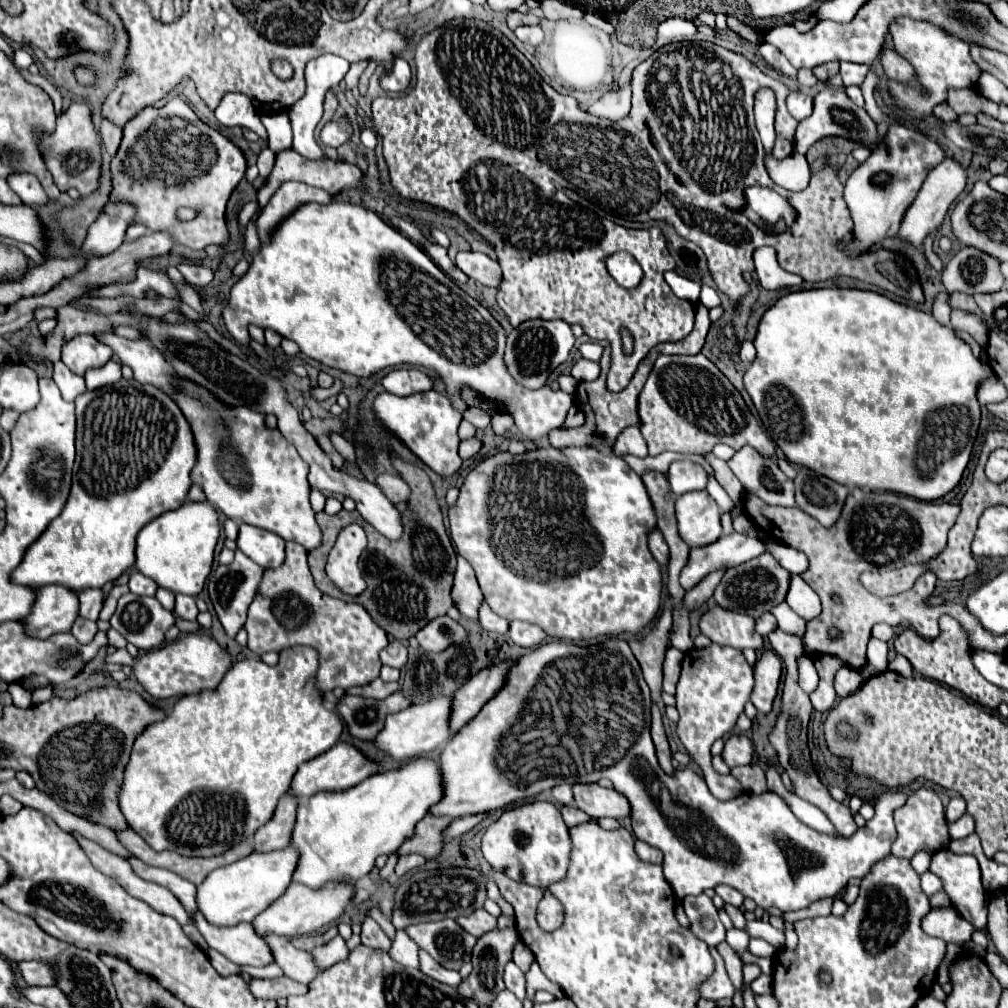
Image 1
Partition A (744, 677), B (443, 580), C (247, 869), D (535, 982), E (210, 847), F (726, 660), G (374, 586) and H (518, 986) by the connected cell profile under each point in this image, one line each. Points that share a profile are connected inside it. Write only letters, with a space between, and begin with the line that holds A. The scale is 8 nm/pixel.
A F
B G
C
D
E
H

